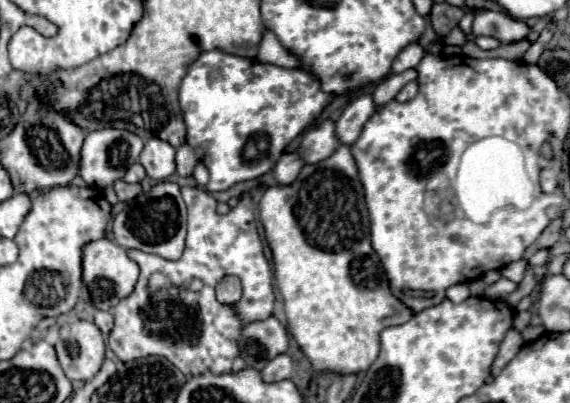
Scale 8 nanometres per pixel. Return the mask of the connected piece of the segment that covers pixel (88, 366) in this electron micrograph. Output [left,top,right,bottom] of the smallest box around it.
[56,320,106,380]

